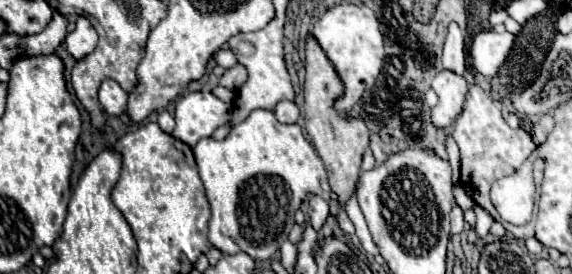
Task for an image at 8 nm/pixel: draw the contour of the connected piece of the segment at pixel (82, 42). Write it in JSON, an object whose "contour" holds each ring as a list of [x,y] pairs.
{"contour":[[[80,16],[80,18],[76,20],[76,30],[66,36],[68,52],[70,52],[76,60],[82,60],[82,58],[86,58],[88,54],[94,52],[96,44],[98,44],[98,34],[96,34],[96,30],[92,28],[92,24],[90,24],[86,18]]]}

